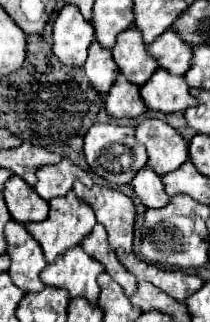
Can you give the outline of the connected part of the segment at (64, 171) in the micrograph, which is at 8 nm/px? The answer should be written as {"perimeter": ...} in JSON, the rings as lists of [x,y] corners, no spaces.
{"perimeter":[[[62,159],[58,165],[42,167],[38,171],[36,193],[44,201],[50,201],[54,197],[62,197],[62,195],[66,195],[72,189],[76,179],[80,179],[84,185],[92,187],[92,177],[90,177],[88,171],[76,167],[70,159]]]}

